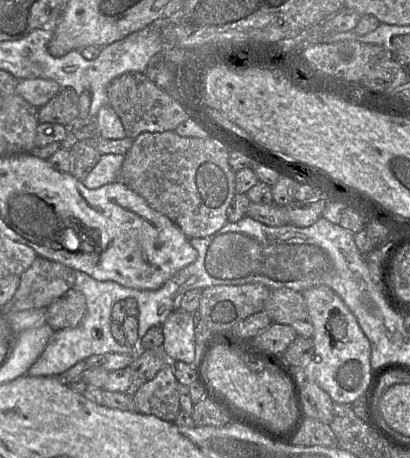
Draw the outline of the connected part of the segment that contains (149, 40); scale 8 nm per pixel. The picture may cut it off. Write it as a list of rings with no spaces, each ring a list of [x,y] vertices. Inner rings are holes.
[[[169,18],[158,19],[143,29],[135,31],[125,38],[104,46],[98,57],[94,60],[85,59],[77,50],[72,50],[61,57],[53,57],[48,49],[44,49],[44,56],[29,56],[29,60],[39,63],[40,71],[44,75],[34,75],[32,78],[42,78],[54,80],[62,87],[72,87],[79,96],[83,91],[89,91],[91,95],[91,105],[88,116],[96,116],[100,107],[108,104],[107,86],[118,76],[126,72],[144,73],[153,57],[161,52],[165,46],[170,46],[162,39],[162,28],[169,22]]]

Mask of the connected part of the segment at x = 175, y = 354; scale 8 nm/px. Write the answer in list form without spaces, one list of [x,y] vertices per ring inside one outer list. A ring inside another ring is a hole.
[[[181,308],[173,311],[162,324],[164,342],[162,349],[167,359],[173,361],[182,361],[187,364],[193,364],[196,358],[196,342],[195,342],[195,324],[196,314],[183,311]]]

